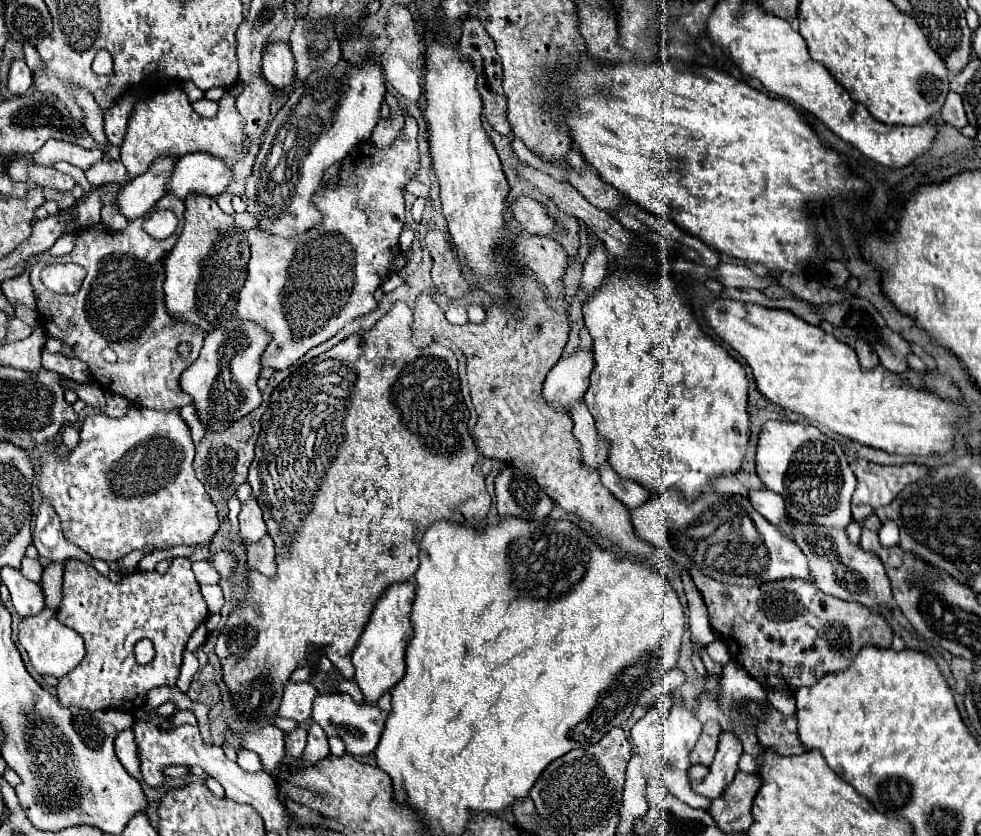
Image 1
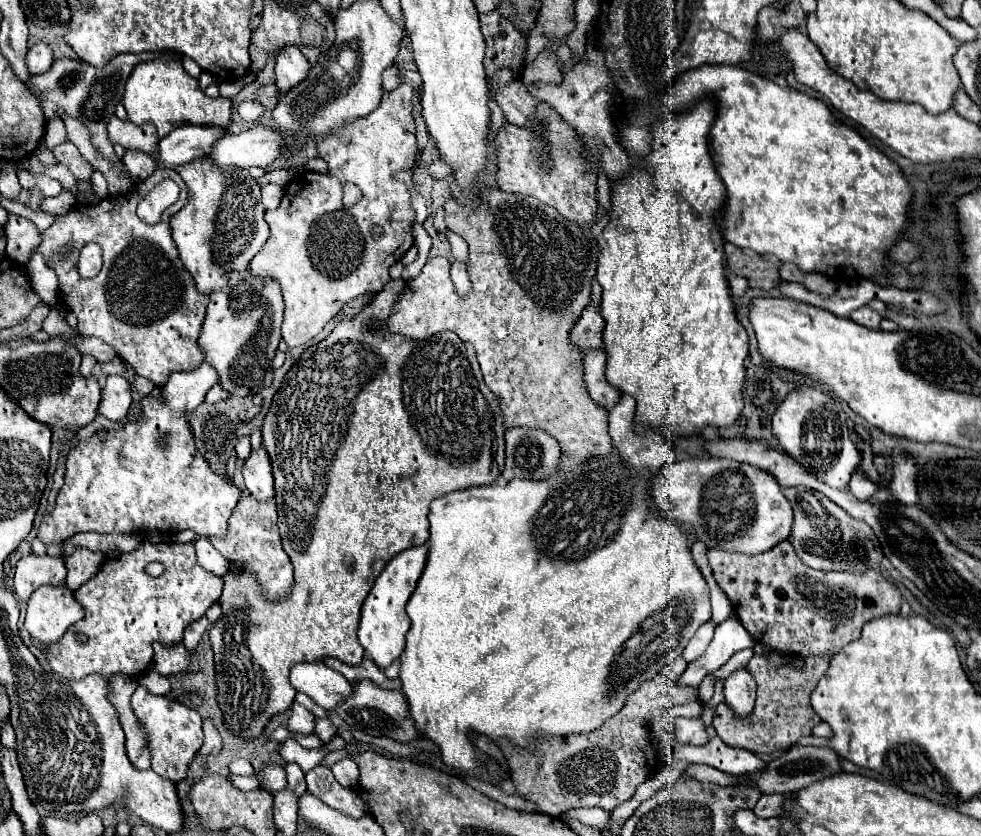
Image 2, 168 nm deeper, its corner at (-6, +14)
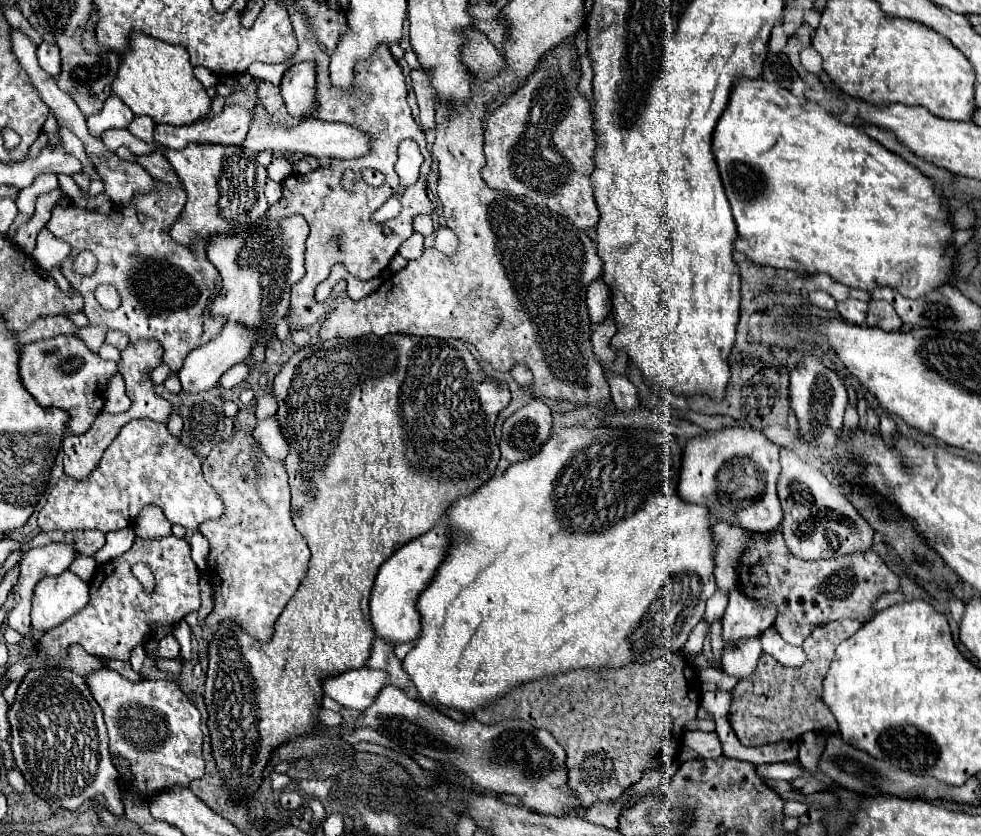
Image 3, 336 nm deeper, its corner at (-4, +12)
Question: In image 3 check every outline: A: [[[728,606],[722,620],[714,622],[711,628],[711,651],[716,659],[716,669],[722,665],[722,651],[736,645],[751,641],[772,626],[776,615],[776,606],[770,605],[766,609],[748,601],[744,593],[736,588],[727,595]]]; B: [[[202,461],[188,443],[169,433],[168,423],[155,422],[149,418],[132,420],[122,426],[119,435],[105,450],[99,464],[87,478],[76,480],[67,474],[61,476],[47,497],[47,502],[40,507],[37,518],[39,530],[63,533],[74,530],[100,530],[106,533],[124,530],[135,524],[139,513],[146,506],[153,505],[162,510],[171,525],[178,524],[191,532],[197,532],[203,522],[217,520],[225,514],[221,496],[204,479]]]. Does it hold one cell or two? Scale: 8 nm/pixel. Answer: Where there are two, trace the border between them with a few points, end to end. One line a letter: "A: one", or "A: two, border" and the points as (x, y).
A: two, border (721, 620), (720, 637), (726, 646)
B: one

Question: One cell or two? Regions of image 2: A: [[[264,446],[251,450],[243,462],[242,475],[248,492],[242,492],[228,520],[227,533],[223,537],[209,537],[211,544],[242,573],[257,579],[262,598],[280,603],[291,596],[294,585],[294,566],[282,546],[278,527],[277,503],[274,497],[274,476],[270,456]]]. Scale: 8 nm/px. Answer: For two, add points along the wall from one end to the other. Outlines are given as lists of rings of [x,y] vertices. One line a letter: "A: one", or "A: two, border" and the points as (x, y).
A: two, border (247, 492), (259, 500), (273, 497)

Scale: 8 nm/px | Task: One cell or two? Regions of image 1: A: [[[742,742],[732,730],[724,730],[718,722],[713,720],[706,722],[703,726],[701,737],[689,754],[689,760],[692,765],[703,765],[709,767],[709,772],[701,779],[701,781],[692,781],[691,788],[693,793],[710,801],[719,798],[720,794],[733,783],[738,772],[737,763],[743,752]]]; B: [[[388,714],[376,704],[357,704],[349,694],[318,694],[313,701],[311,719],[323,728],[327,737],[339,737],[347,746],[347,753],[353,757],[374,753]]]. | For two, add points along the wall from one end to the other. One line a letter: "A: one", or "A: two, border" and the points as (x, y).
A: two, border (724, 730), (720, 735), (710, 767)
B: one

